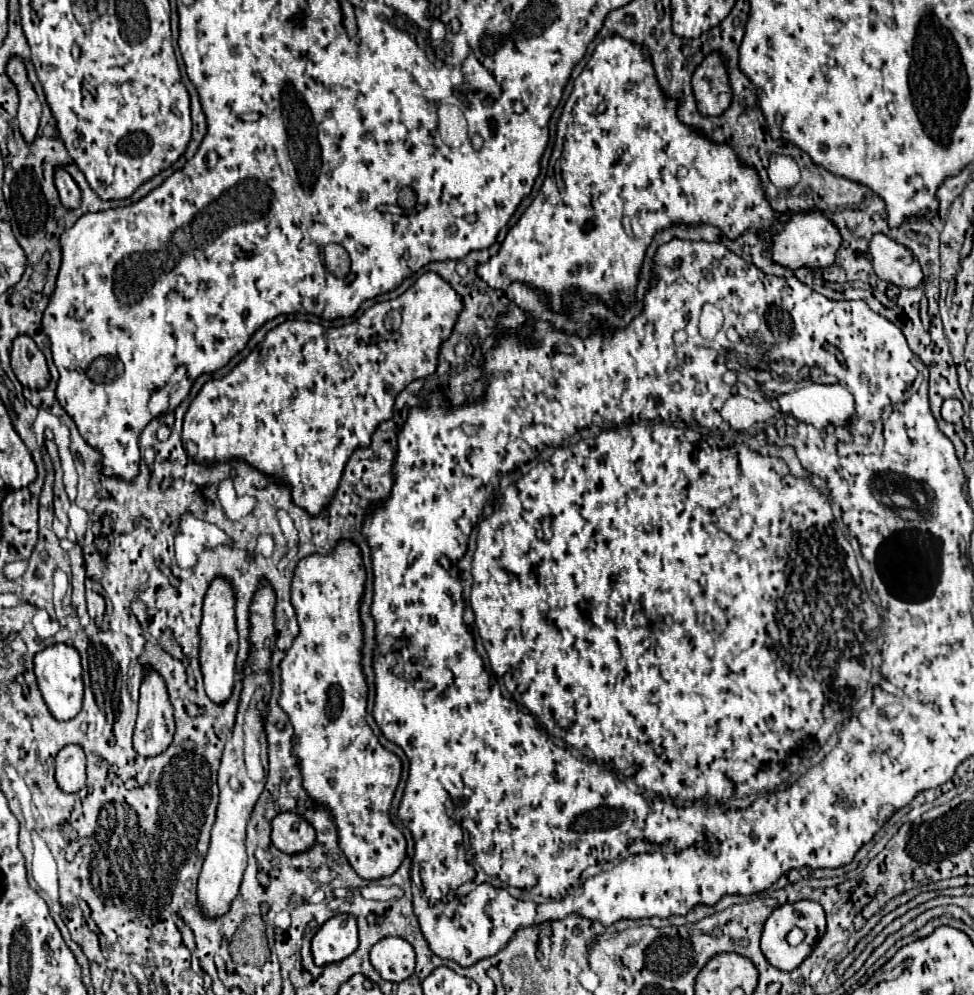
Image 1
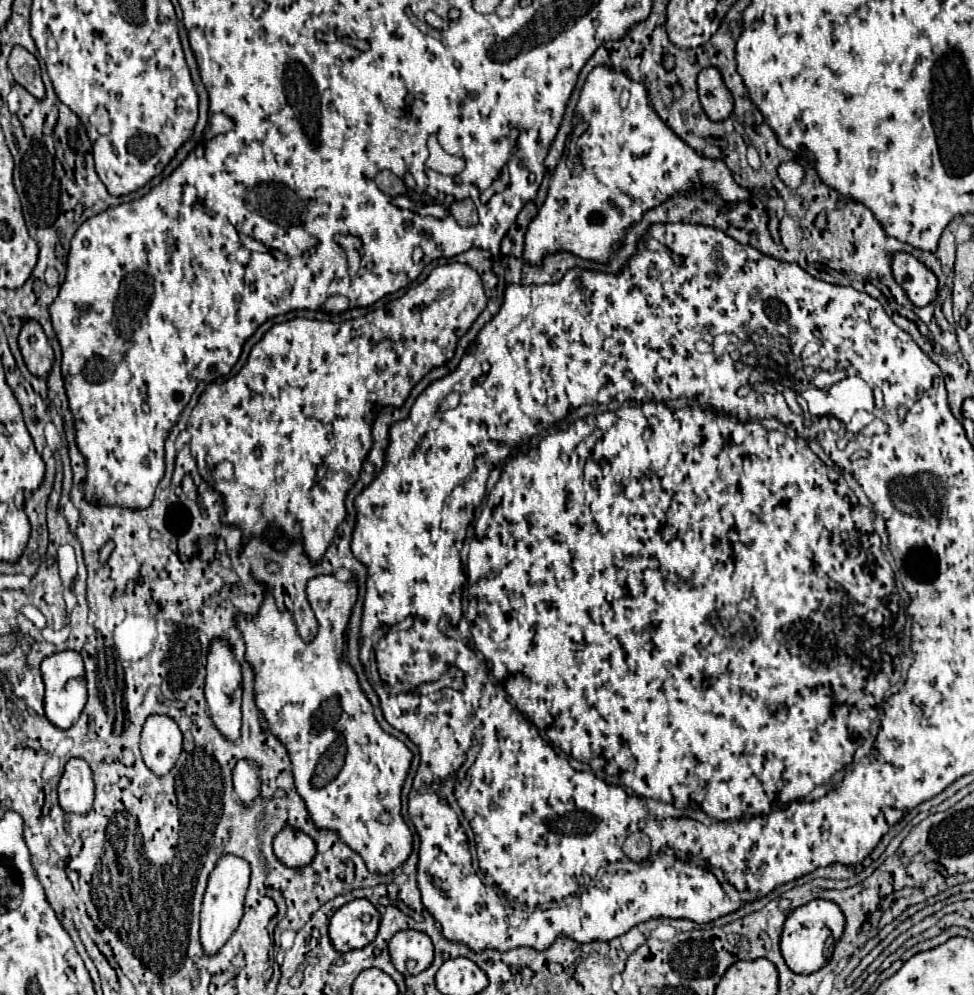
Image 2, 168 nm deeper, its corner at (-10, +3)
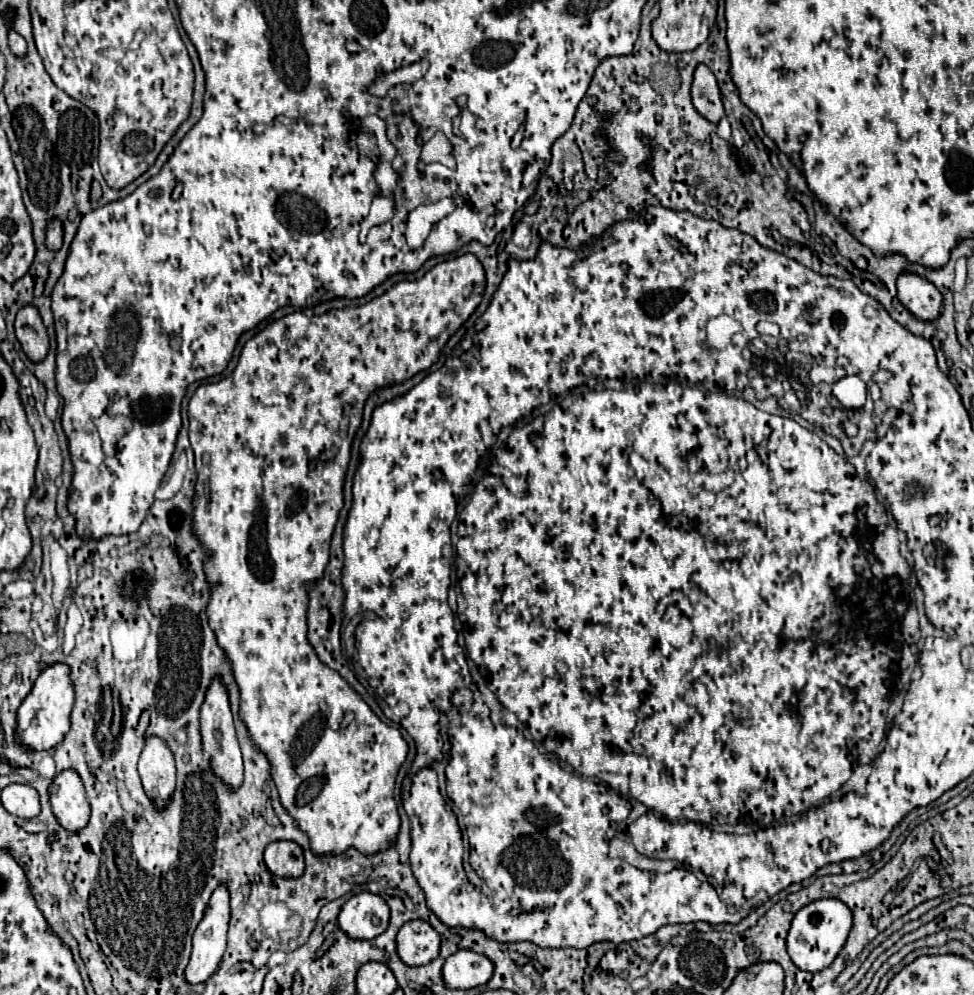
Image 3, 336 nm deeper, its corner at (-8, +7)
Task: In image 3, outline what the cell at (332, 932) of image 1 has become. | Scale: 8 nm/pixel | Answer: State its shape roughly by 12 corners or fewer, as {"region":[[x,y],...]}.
{"region":[[372,892],[354,894],[338,926],[354,940],[382,934],[390,910]]}

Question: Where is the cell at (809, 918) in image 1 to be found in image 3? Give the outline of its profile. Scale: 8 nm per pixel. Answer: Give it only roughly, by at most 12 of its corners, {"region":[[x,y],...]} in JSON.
{"region":[[836,898],[796,912],[786,936],[792,962],[824,970],[844,946],[852,912]]}

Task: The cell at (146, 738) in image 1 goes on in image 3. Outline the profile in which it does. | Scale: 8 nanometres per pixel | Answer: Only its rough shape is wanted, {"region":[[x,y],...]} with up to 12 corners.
{"region":[[148,736],[138,772],[162,804],[176,786],[174,754]]}

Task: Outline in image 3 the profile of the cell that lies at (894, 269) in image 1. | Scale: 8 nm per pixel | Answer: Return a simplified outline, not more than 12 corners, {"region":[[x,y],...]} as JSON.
{"region":[[906,270],[898,300],[916,318],[934,320],[942,294],[932,282]]}

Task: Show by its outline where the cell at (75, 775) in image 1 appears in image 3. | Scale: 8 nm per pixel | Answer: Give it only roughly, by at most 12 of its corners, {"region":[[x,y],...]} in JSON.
{"region":[[62,770],[48,794],[66,830],[88,824],[90,804],[76,770]]}

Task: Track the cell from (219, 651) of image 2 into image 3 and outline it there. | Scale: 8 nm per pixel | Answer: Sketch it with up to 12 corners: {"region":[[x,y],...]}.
{"region":[[220,676],[206,690],[200,730],[216,776],[244,778],[228,690]]}

